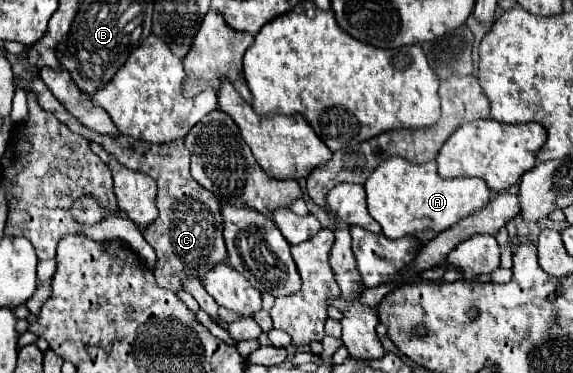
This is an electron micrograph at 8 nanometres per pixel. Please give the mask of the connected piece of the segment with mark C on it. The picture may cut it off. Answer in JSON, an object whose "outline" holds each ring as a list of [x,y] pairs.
{"outline":[[[23,71],[19,75],[19,81],[21,81],[25,91],[31,91],[31,93],[37,95],[37,103],[45,111],[53,113],[73,133],[79,133],[87,141],[95,141],[95,143],[103,145],[105,151],[109,155],[115,155],[115,159],[123,167],[127,167],[131,171],[145,173],[145,175],[149,175],[157,181],[157,187],[159,187],[159,193],[157,193],[159,217],[155,219],[155,223],[151,223],[149,227],[143,229],[145,241],[157,253],[157,265],[153,269],[157,285],[177,293],[177,291],[183,291],[183,283],[181,283],[179,275],[187,275],[187,277],[193,277],[193,279],[201,281],[201,273],[205,273],[205,269],[209,269],[209,265],[227,263],[227,249],[225,249],[225,241],[223,241],[221,203],[211,191],[203,189],[191,177],[191,173],[189,173],[189,151],[183,145],[183,139],[155,145],[155,143],[147,143],[147,141],[141,141],[141,139],[125,137],[125,135],[119,135],[117,139],[113,139],[109,135],[99,135],[99,133],[91,131],[89,127],[81,125],[71,113],[67,113],[67,109],[53,97],[53,93],[47,89],[47,85],[41,81],[39,75]]]}

